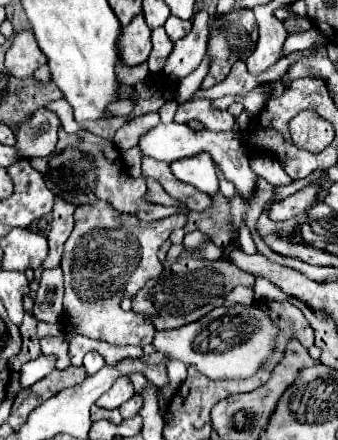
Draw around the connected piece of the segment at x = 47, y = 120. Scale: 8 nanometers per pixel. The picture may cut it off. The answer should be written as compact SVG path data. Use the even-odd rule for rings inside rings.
M36 110L32 116L20 124L16 132L16 152L22 160L32 158L44 158L48 156L56 146L56 134L58 134L60 120L54 112L48 110Z

